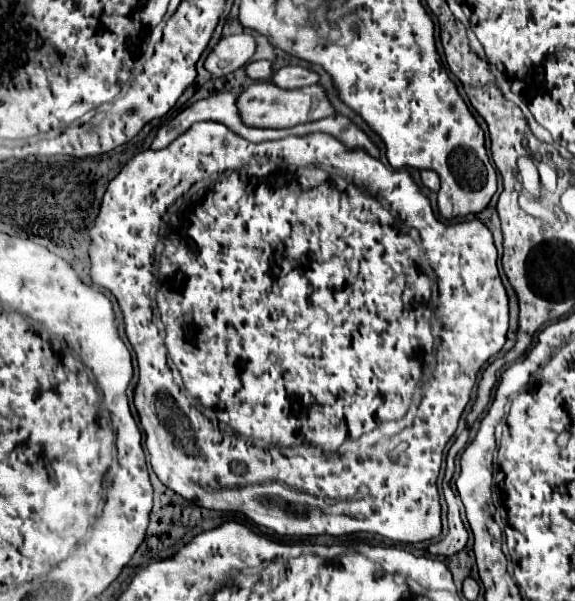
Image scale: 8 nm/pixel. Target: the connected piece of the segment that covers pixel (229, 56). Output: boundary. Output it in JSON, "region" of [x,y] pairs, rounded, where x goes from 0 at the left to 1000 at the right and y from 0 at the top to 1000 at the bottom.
{"region":[[[402,58],[384,65],[370,85],[360,92],[353,111],[370,128],[391,128],[395,121],[405,121],[409,115],[433,105],[433,98],[443,88],[443,65],[437,58]]]}

